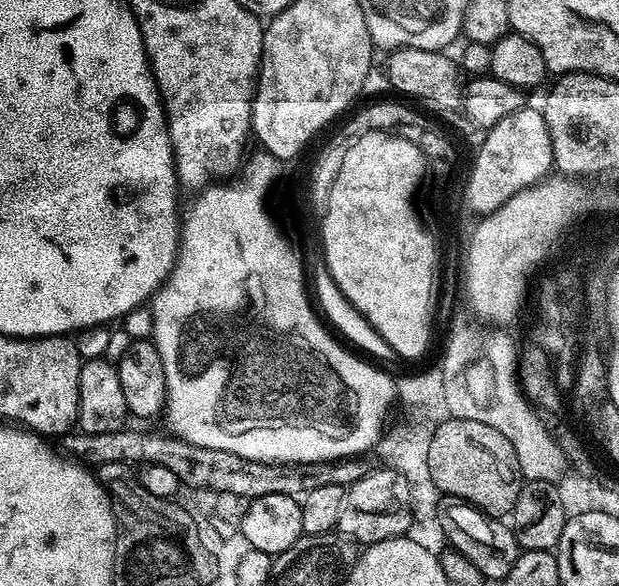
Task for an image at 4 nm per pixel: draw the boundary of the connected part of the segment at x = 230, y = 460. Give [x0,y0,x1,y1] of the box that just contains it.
[64,427,368,497]

